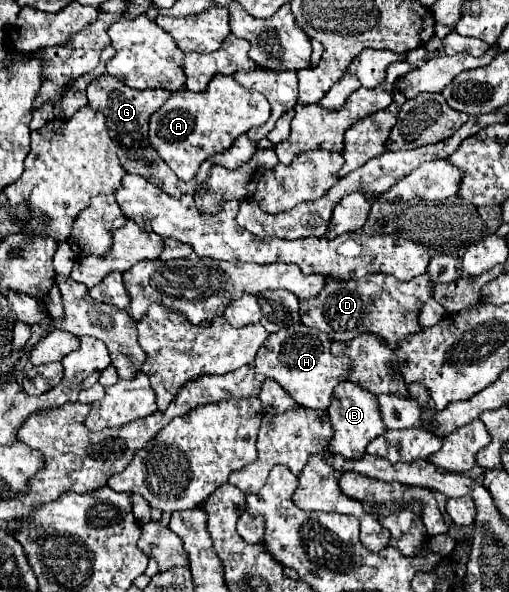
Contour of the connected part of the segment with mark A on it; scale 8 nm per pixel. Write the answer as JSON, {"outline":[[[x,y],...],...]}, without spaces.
{"outline":[[[216,74],[204,92],[196,94],[190,90],[178,90],[166,100],[166,104],[160,110],[156,110],[152,114],[152,118],[150,118],[150,144],[154,146],[154,150],[160,154],[160,158],[174,170],[174,174],[180,180],[192,180],[192,176],[196,174],[196,170],[204,158],[226,150],[234,142],[236,136],[246,134],[252,126],[264,124],[268,118],[270,118],[270,104],[266,102],[266,98],[262,94],[244,90],[242,86],[238,86],[238,82],[232,76]]]}

